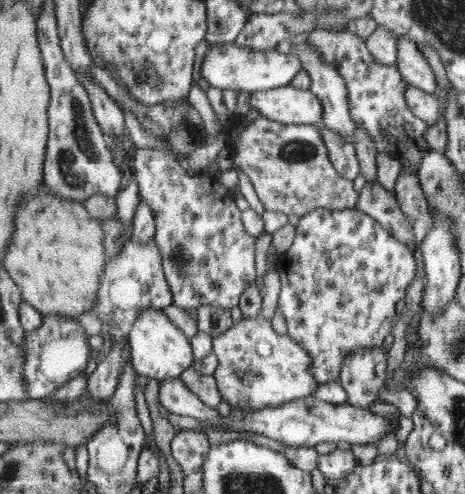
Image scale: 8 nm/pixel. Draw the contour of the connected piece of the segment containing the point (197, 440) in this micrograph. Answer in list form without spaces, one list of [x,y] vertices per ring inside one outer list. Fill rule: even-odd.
[[[182,430],[175,435],[171,444],[172,458],[176,460],[176,464],[180,466],[185,476],[198,473],[212,444],[207,434]]]

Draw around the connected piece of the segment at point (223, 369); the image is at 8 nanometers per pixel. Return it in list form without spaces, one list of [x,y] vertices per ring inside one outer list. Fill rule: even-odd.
[[[258,314],[256,318],[242,318],[213,338],[212,352],[216,353],[218,368],[214,379],[233,410],[258,411],[310,397],[318,391],[319,383],[312,374],[312,356],[290,334],[276,334],[270,319]]]

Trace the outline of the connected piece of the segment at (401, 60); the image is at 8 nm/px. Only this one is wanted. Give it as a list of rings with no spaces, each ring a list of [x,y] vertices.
[[[408,38],[398,40],[398,61],[395,66],[399,68],[399,74],[408,85],[424,93],[437,93],[438,87],[433,70],[414,40]]]

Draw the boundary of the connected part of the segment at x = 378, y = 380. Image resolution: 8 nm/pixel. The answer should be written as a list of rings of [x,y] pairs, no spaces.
[[[384,346],[356,350],[346,358],[339,383],[347,391],[346,404],[368,409],[378,401],[378,391],[385,386],[388,352]]]

